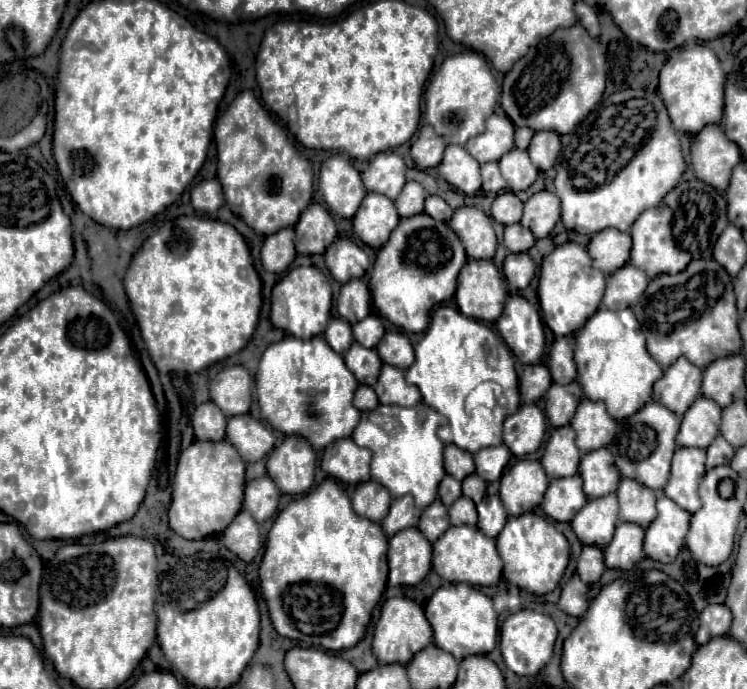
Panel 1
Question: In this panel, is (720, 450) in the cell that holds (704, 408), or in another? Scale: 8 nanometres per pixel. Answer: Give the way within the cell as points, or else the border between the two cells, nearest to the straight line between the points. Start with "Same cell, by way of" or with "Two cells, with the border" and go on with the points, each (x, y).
Two cells, with the border (706, 450), (709, 448), (709, 445), (711, 445), (711, 443), (715, 440), (715, 437), (718, 437), (718, 434), (720, 434)

